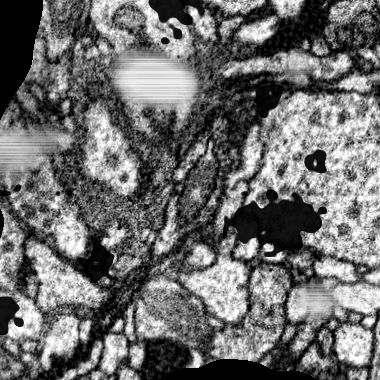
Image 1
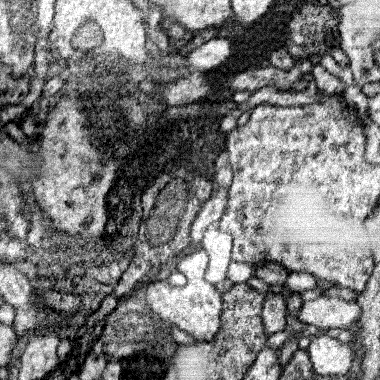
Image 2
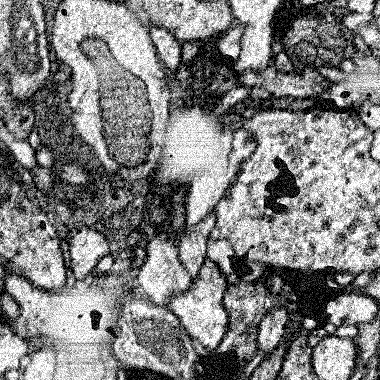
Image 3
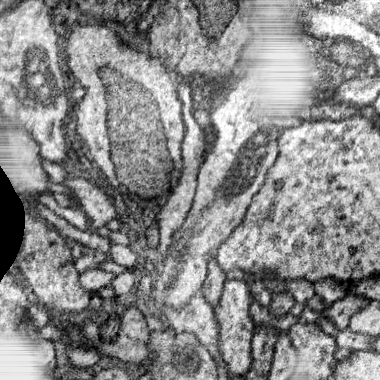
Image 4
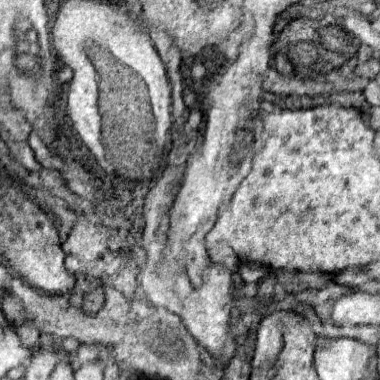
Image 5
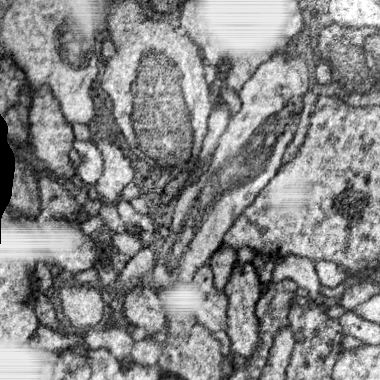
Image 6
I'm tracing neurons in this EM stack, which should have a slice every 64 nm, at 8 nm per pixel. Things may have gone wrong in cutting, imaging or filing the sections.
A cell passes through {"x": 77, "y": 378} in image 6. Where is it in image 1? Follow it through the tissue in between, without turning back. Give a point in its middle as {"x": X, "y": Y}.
{"x": 87, "y": 324}

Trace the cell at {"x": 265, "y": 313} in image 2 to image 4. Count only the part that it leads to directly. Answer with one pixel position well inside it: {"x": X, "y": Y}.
{"x": 285, "y": 357}

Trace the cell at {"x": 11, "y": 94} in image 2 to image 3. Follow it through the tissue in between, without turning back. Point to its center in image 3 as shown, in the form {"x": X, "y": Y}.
{"x": 18, "y": 117}

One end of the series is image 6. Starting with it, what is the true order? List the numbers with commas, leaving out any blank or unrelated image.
6, 4, 5, 3, 1, 2

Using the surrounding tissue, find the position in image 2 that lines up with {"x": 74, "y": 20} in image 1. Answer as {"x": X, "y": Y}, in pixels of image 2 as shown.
{"x": 36, "y": 47}

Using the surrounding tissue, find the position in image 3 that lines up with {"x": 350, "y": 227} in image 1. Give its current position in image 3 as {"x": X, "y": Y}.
{"x": 322, "y": 241}

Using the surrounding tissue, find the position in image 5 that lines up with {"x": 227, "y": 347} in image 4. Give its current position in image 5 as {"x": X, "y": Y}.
{"x": 211, "y": 332}

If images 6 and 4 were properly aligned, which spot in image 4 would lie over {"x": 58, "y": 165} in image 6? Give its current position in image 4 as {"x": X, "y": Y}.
{"x": 42, "y": 209}

